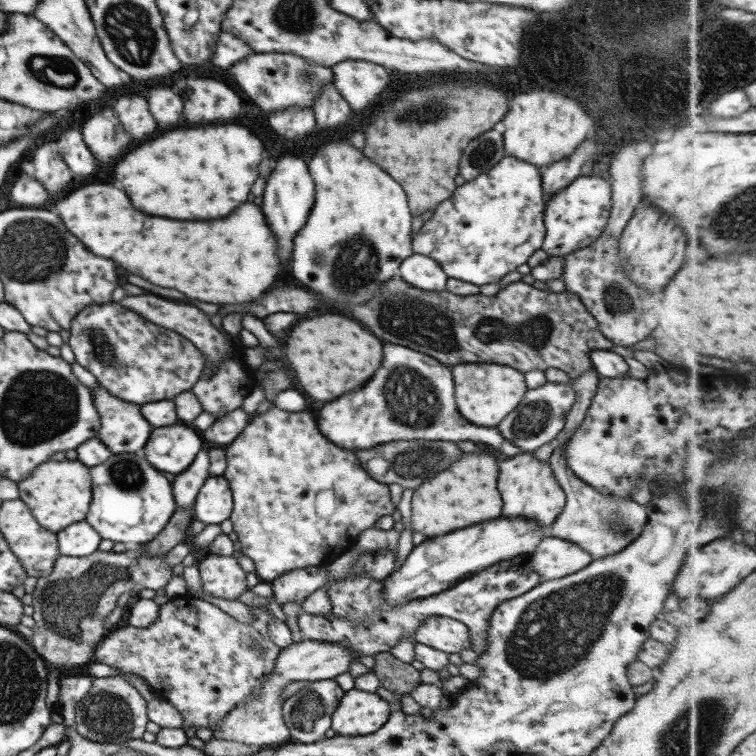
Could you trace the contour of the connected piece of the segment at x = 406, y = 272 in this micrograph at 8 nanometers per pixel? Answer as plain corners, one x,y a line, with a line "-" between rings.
413,252
400,262
397,276
412,287
435,292
445,289
448,277
436,260

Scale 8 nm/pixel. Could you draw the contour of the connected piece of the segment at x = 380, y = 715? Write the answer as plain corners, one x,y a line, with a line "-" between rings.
351,689
344,691
338,700
330,728
337,735
368,735
385,724
391,711
391,705
377,693

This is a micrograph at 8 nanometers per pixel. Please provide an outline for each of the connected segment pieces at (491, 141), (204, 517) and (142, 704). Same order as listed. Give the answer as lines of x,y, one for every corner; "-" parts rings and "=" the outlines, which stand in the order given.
495,130
483,132
465,146
459,162
459,174
465,180
473,180
477,174
487,172
493,164
497,164
504,157
503,152
502,134
=
209,476
199,488
191,508
195,521
218,524
229,519
232,510
231,490
227,480
220,476
=
119,675
105,678
92,677
91,686
76,704
72,726
79,735
96,743
119,744
129,739
141,739
146,730
146,702
139,692

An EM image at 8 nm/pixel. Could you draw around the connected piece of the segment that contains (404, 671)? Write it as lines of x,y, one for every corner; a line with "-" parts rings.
389,651
375,653
372,658
374,665
371,671
379,679
381,686
389,690
399,702
401,694
410,694
410,690
420,683
419,671
409,663
391,656

